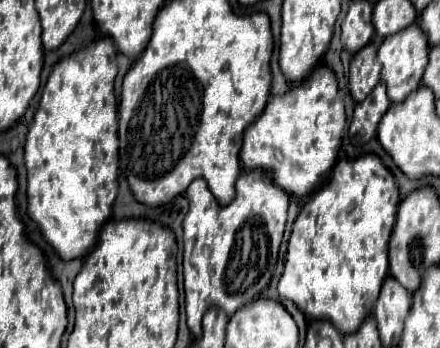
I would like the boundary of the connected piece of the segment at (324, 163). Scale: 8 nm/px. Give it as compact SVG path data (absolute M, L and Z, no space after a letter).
M319 65L287 93L271 95L263 113L245 129L239 157L245 169L269 169L279 187L303 197L327 183L337 161L343 129L345 107L339 97L337 77L327 65Z

